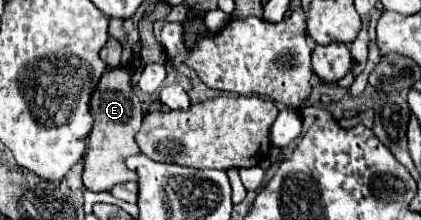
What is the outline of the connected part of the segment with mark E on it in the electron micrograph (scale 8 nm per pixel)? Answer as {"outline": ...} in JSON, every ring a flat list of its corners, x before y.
{"outline":[[123,68,107,70,89,100,89,112,93,112,93,128,89,132,89,144,85,152,83,186,91,192,105,192,111,190,111,186,115,184,137,180,137,176,123,164,127,156,139,154,135,134,139,132,143,120,141,102,133,92,129,78,131,74]]}

